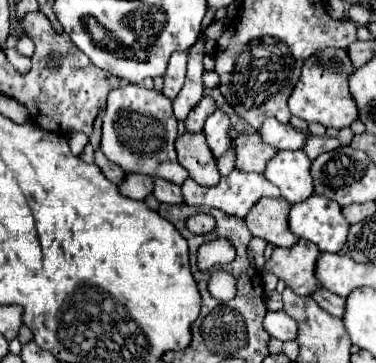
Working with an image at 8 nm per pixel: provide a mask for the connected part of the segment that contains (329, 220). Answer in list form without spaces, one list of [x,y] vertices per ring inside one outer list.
[[[316,194],[290,208],[288,226],[292,234],[314,242],[322,252],[338,252],[344,246],[350,228],[340,206],[334,200]]]

